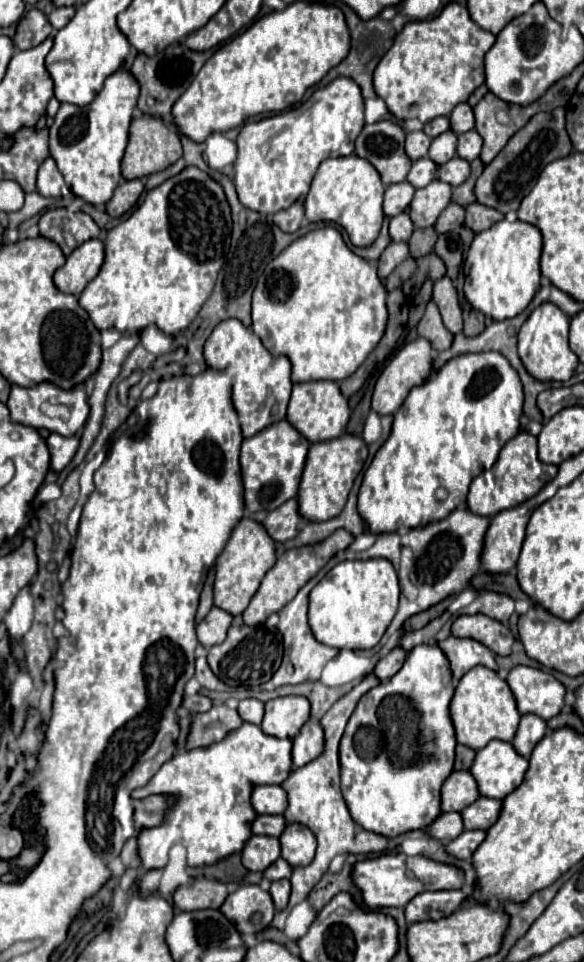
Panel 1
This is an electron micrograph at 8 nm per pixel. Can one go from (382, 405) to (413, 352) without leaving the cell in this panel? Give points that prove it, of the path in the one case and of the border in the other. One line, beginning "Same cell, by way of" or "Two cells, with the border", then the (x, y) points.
Same cell, by way of (394, 401), (394, 370)

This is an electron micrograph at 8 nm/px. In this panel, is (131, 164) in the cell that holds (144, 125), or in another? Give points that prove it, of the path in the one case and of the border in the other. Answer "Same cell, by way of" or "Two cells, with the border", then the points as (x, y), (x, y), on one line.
Same cell, by way of (140, 145)

